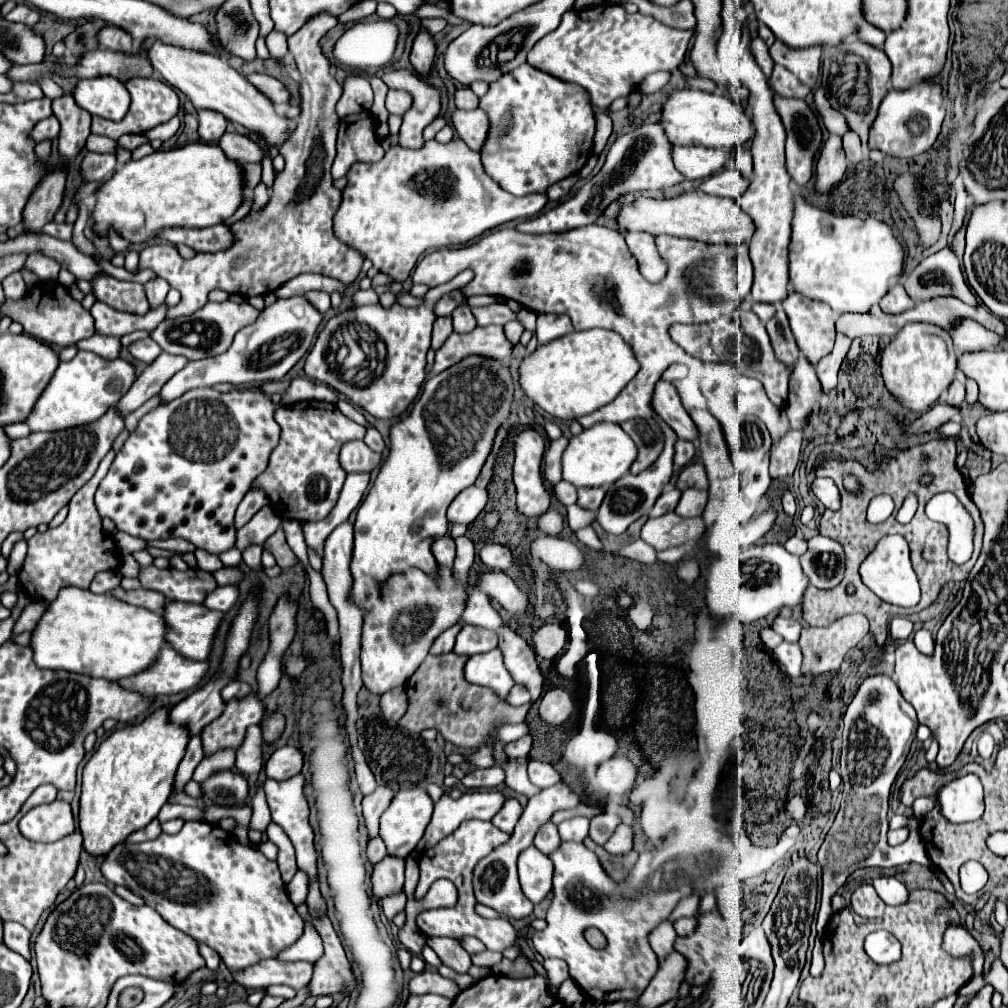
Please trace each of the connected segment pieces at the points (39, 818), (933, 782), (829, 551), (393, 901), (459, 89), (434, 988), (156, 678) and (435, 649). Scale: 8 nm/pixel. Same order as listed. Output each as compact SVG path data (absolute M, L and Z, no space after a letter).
M54 800L32 808L20 820L20 832L32 842L56 842L74 832L74 816L70 804Z
M920 770L914 778L906 780L902 784L902 792L900 792L900 800L904 806L910 806L918 796L932 796L950 780L956 778L956 772L946 774L946 772L938 772L938 770Z
M812 536L808 550L800 556L800 566L816 588L834 588L842 582L844 550L826 536Z
M394 894L394 896L388 896L382 900L382 912L384 916L388 918L388 922L398 914L402 912L406 906L406 894Z
M456 86L456 92L454 92L454 104L456 108L464 108L464 110L472 110L478 106L478 96L466 88L466 86Z
M436 972L416 974L408 982L408 990L410 990L410 994L440 994L440 996L446 996L450 1000L454 1000L460 994L460 988L452 980L442 978Z
M166 644L162 646L162 654L158 654L158 664L150 666L150 670L142 670L142 674L120 678L116 682L124 690L138 692L142 696L176 694L196 686L206 674L206 668L206 662L186 660Z
M454 624L454 626L450 626L448 630L444 630L436 640L434 640L434 644L432 644L432 648L430 648L430 654L440 654L440 652L452 652L454 650L454 638L456 638L456 634L458 634L458 630L460 630L460 624Z

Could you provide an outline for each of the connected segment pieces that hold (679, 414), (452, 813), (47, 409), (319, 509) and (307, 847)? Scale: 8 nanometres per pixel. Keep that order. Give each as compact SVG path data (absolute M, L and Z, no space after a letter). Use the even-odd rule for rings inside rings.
M660 380L656 384L652 406L654 406L656 414L678 434L678 438L682 438L682 440L698 438L698 430L696 430L692 418L688 416L688 412L684 410L676 388L670 382Z
M496 789L466 792L458 800L452 800L448 794L444 794L440 802L434 804L432 820L416 850L422 852L426 848L432 848L438 840L454 832L464 820L492 820L494 814L498 814L498 810L504 806L504 802L506 796Z
M79 350L70 362L58 364L54 376L50 378L46 390L40 394L38 404L34 404L32 414L26 416L24 424L32 432L56 432L94 422L110 406L114 406L122 398L122 394L126 394L134 378L134 368L122 358L104 360L92 352Z
M304 400L280 408L276 412L276 422L282 428L280 442L270 456L268 468L252 486L260 486L268 494L270 504L280 518L318 522L336 506L346 478L346 472L338 462L338 452L344 442L364 438L366 426L346 418L336 404L316 400Z
M298 774L290 780L266 780L264 782L266 786L266 800L268 800L268 806L270 806L270 812L272 812L272 820L284 828L284 832L290 836L294 848L296 848L296 858L298 858L298 868L308 872L308 876L312 878L316 874L316 860L318 860L318 854L316 854L316 846L314 846L314 830L310 826L310 806L308 806L308 800L304 796L304 776Z

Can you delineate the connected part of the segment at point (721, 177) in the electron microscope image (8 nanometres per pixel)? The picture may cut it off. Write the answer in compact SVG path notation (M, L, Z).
M726 166L726 170L706 178L702 182L702 190L706 194L712 194L712 196L726 196L726 198L732 198L738 202L738 198L742 198L742 194L746 192L748 188L748 180L740 174L738 166Z

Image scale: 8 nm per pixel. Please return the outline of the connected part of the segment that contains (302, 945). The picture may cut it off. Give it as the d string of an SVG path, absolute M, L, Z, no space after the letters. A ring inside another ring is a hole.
M306 924L302 938L298 938L298 942L294 942L292 946L288 946L286 950L282 950L282 954L278 954L278 960L286 960L286 962L294 962L294 960L308 960L308 962L316 962L322 956L322 940L318 936L318 932Z

